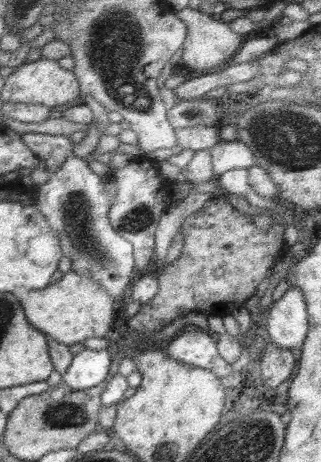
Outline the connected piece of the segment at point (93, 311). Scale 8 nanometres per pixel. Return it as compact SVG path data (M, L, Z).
M69 270L53 285L47 285L41 291L29 291L29 295L20 301L27 321L41 333L45 333L57 343L73 345L83 343L87 337L106 337L112 328L115 309L119 304L97 282L89 281L89 277L81 277Z

